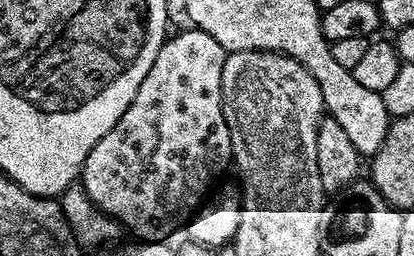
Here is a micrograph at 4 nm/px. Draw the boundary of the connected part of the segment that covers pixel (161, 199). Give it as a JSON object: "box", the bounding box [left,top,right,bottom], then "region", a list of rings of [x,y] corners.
{"box":[79,29,233,240],"region":[[[194,29],[170,34],[166,38],[165,44],[159,49],[151,69],[147,69],[147,77],[143,77],[143,85],[139,85],[139,93],[135,93],[135,101],[131,101],[131,105],[127,105],[127,113],[123,113],[123,117],[119,117],[115,129],[111,129],[111,133],[107,133],[107,137],[103,137],[103,141],[99,141],[99,145],[95,145],[95,149],[91,149],[91,153],[87,153],[87,161],[81,166],[81,174],[79,176],[79,182],[85,188],[87,197],[104,215],[109,216],[110,219],[116,219],[124,230],[126,227],[133,234],[133,237],[138,240],[168,240],[170,238],[168,235],[180,223],[181,226],[188,224],[198,208],[206,202],[204,199],[205,194],[209,191],[209,186],[225,170],[230,170],[233,158],[231,133],[227,129],[227,121],[223,117],[223,65],[225,64],[226,54],[225,48],[219,45],[219,41],[215,41],[215,37],[211,37],[206,31]]]}

